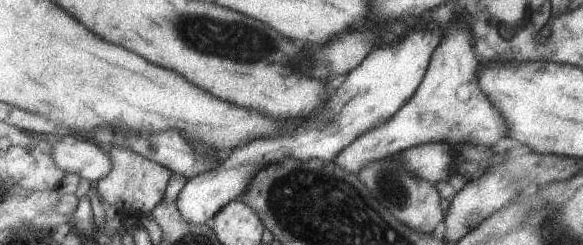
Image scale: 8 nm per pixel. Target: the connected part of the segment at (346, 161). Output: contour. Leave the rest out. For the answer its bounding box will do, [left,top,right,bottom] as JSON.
[332,20,508,173]

